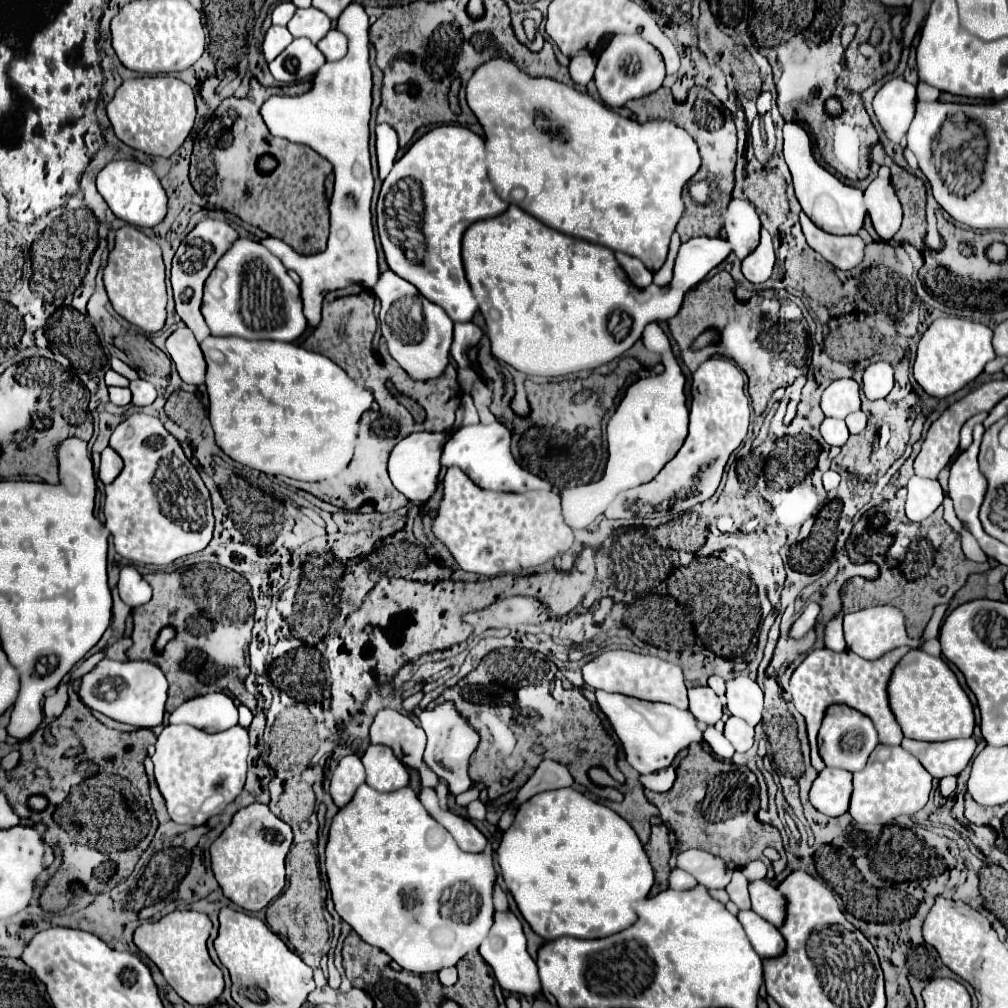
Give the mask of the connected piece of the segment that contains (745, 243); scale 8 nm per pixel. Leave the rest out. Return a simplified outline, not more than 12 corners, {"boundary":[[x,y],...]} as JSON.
{"boundary":[[732,198],[726,240],[744,260],[758,246],[760,218],[748,200]]}

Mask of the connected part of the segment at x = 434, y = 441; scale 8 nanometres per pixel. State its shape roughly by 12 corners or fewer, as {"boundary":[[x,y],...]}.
{"boundary":[[416,432],[388,460],[392,484],[410,502],[438,486],[448,434]]}

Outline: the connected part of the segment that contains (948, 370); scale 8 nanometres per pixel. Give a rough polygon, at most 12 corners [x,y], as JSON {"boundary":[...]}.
{"boundary":[[942,316],[918,342],[914,380],[946,398],[996,354],[988,326]]}

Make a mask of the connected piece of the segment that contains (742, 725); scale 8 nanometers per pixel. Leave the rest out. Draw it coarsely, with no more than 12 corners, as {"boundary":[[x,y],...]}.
{"boundary":[[730,716],[724,736],[736,752],[746,752],[754,742],[754,728]]}

